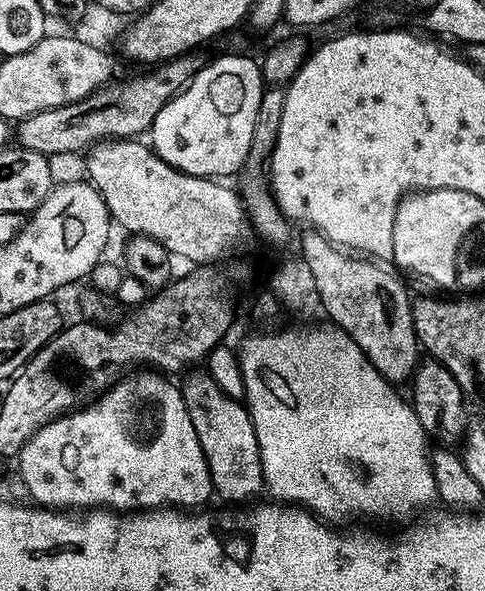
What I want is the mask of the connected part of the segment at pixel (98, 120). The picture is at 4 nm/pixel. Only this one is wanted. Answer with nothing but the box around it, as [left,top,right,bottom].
[17,52,205,156]

